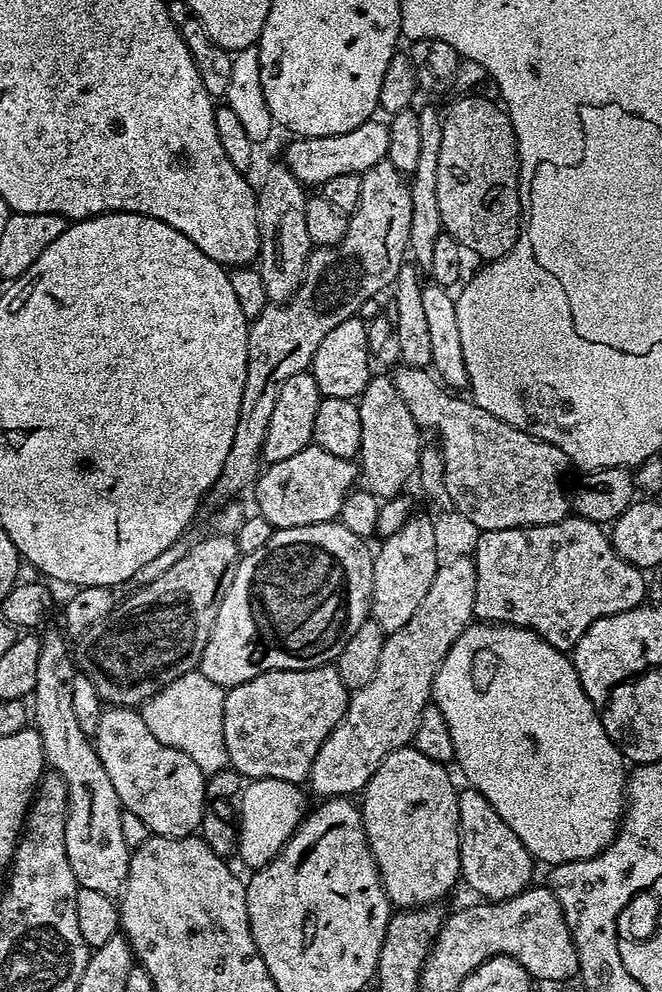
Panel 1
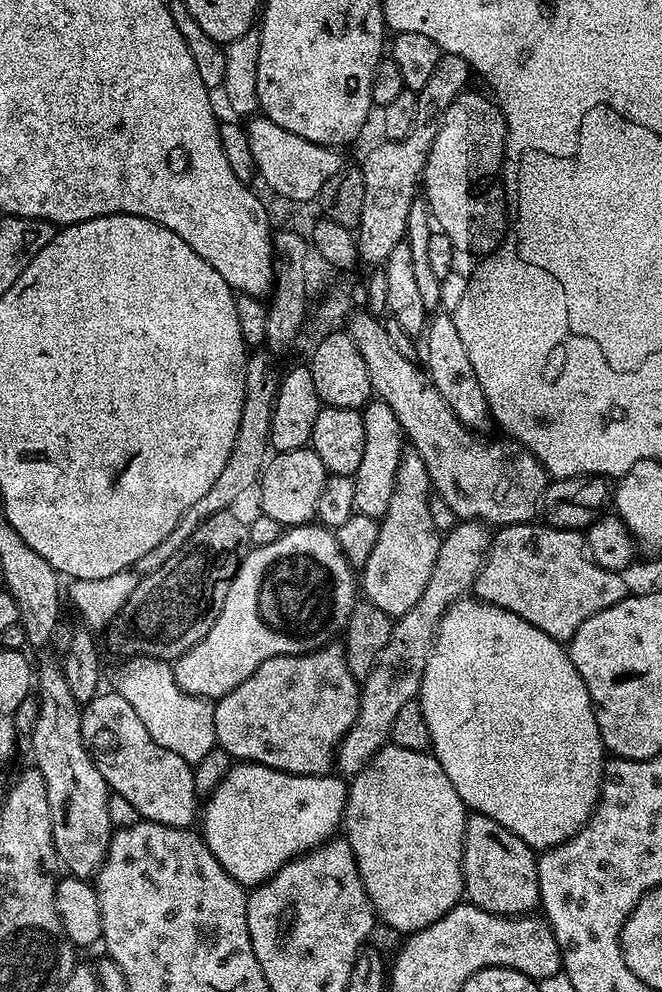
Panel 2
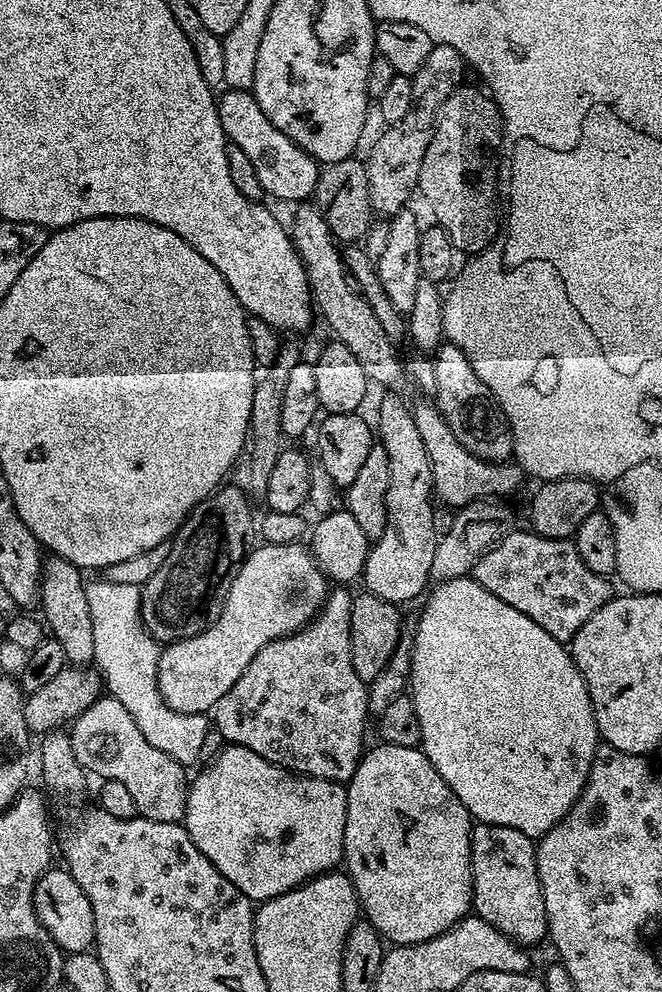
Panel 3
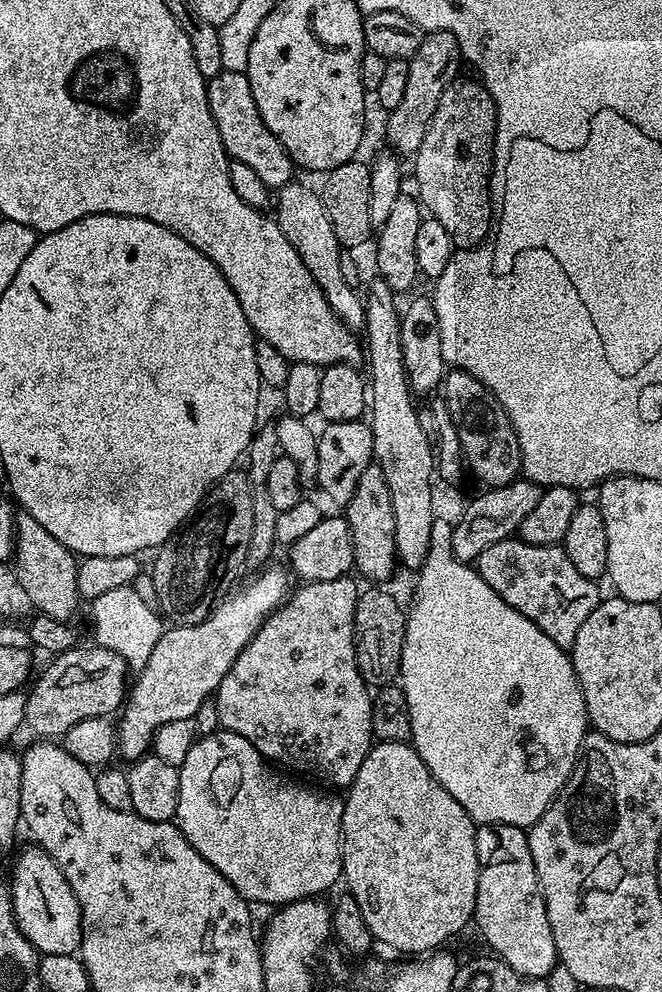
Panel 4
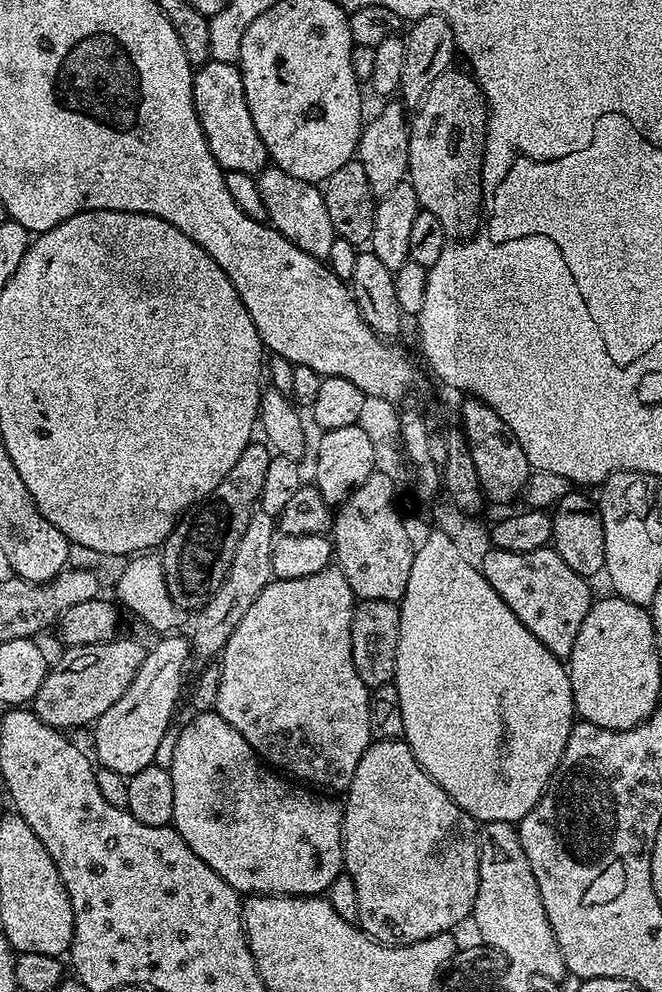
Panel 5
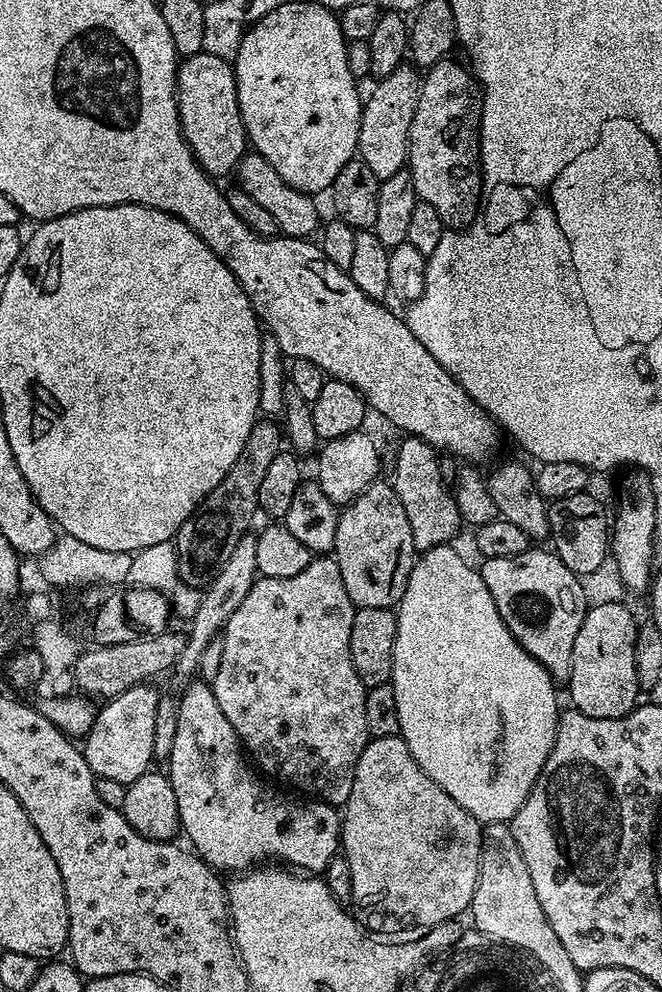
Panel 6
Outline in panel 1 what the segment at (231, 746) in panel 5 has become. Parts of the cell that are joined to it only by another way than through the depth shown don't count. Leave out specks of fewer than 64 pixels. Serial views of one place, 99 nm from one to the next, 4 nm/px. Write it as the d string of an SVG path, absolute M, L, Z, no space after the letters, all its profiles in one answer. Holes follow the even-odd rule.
M262 778L243 785L243 791L238 797L238 857L248 870L266 867L271 860L276 859L285 842L296 833L296 828L306 815L303 791L305 789L301 785L278 778Z

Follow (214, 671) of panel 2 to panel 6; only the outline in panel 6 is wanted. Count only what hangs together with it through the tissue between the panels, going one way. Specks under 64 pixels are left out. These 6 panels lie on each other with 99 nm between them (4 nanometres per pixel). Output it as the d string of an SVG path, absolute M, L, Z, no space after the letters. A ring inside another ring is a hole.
M151 683L136 684L130 690L111 697L105 708L96 713L96 720L88 735L83 737L82 751L90 770L98 778L110 778L113 782L122 782L125 786L133 784L142 774L146 774L154 764L154 718L158 711L158 698L161 693L152 689Z

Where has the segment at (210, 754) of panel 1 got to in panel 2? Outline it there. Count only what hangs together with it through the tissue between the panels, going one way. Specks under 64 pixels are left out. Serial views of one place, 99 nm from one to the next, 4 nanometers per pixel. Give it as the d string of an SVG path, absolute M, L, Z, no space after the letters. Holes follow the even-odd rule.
M133 656L121 664L124 665L114 684L115 691L120 692L130 706L134 706L138 718L142 718L142 726L146 726L150 738L154 738L158 746L174 750L178 758L193 766L217 747L213 701L205 700L202 696L191 696L182 690L176 681L176 669L169 661Z

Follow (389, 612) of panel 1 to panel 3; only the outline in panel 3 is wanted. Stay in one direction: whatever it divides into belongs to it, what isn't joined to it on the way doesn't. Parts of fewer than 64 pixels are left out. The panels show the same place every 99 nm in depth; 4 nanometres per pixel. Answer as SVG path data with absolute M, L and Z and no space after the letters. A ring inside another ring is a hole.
M396 394L385 396L388 397L380 404L380 413L377 414L376 420L374 419L374 428L378 433L378 443L386 450L386 458L390 458L390 486L386 490L388 521L382 538L378 538L369 547L362 584L378 598L397 606L404 606L407 600L412 600L415 596L423 597L429 587L428 580L433 579L432 567L438 533L434 526L434 489L430 458L426 454L426 446L422 443L422 434L418 434L418 426L414 426L412 408L404 405Z

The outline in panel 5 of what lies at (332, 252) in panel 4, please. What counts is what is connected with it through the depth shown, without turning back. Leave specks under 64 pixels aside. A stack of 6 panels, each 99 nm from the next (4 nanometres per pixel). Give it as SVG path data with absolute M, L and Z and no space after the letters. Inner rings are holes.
M265 166L256 176L256 185L266 206L267 223L294 242L298 250L306 250L306 254L327 261L330 246L334 246L338 237L334 222L330 222L330 214L326 210L323 191L317 185L294 178L294 174L286 174L286 170L275 166Z

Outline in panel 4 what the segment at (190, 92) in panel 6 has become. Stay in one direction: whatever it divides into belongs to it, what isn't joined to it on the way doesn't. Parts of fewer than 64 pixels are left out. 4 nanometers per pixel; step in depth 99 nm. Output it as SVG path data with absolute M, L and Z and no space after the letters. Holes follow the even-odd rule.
M222 71L206 83L210 114L214 114L214 126L218 126L218 134L222 134L222 146L229 157L238 162L246 162L246 166L250 166L250 170L255 170L258 178L266 182L269 190L279 190L284 184L293 183L294 165L290 154L282 146L282 142L278 142L278 138L270 134L266 122L262 122L262 114L258 114L247 75Z

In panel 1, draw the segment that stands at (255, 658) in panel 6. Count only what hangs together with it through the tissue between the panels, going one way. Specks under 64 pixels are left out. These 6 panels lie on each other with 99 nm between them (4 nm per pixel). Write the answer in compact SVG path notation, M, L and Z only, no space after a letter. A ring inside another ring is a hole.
M324 664L321 668L311 668L310 670L274 670L266 674L258 674L258 678L250 678L250 682L242 682L238 686L227 689L224 693L222 734L226 738L226 754L228 755L229 765L249 781L261 780L262 778L278 778L291 784L303 785L314 766L314 758L318 754L322 742L326 742L326 738L334 730L334 726L338 726L338 722L344 717L349 699L350 689L344 685L338 670L332 664Z

